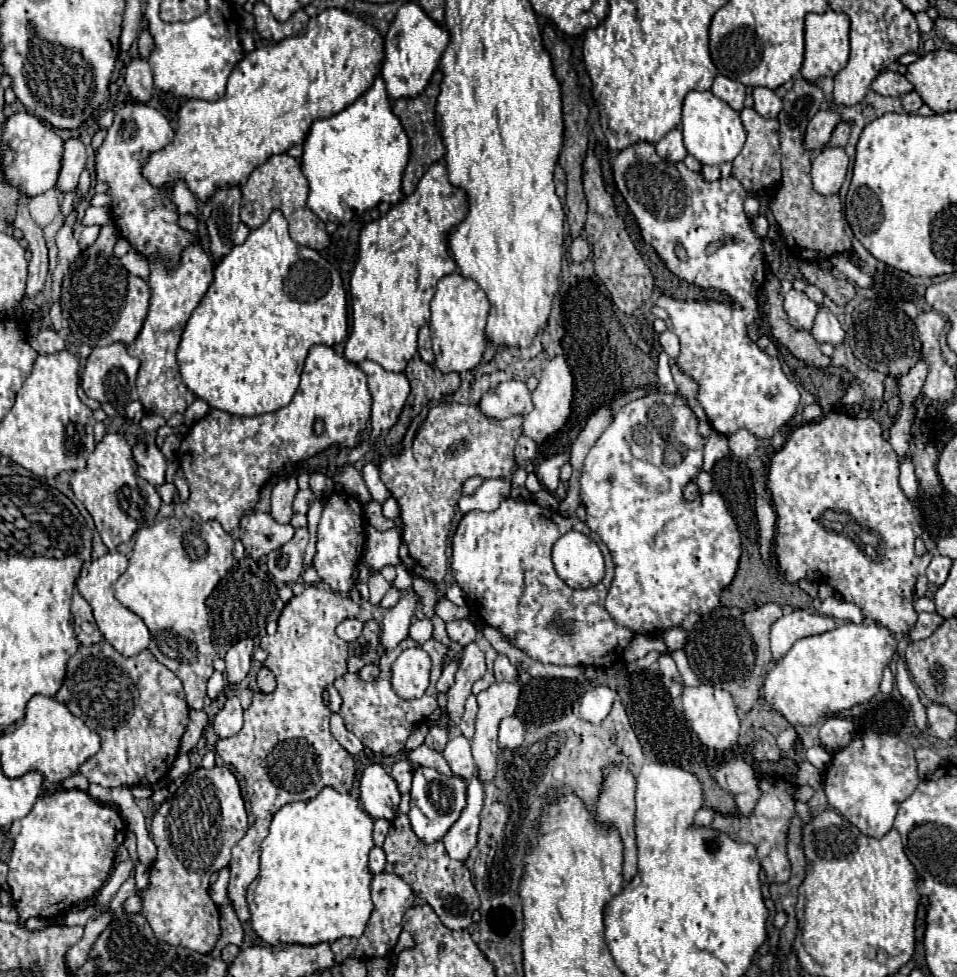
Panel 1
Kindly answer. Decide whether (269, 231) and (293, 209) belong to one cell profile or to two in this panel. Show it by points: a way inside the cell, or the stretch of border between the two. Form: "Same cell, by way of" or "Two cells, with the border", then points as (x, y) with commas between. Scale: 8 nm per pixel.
Two cells, with the border (251, 231), (262, 226), (268, 220), (269, 215), (275, 209), (278, 209), (283, 212), (284, 218), (287, 220), (292, 240), (302, 246), (319, 251)

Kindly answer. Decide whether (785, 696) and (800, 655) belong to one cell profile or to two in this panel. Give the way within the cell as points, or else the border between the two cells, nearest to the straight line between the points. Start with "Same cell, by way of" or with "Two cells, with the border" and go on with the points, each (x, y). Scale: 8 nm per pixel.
Same cell, by way of (799, 675)

